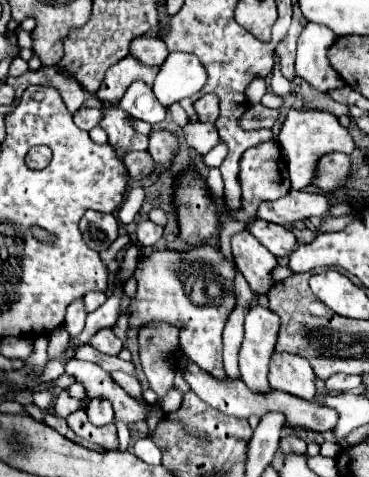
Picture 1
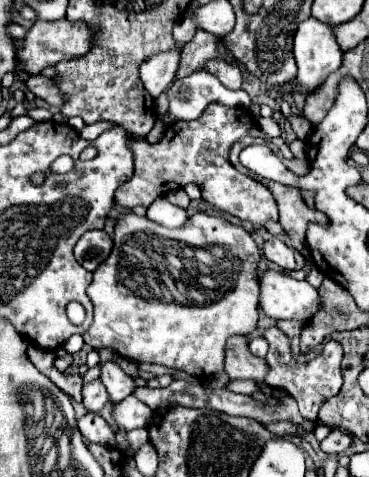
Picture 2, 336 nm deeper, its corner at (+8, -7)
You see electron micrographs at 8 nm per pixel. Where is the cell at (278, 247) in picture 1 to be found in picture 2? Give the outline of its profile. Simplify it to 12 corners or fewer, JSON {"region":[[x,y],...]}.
{"region":[[278,238],[262,254],[282,270],[296,270],[294,248]]}

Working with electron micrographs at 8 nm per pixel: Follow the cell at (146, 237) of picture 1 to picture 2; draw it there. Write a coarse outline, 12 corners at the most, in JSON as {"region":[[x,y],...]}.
{"region":[[166,196],[148,206],[146,218],[166,228],[180,228],[186,210]]}

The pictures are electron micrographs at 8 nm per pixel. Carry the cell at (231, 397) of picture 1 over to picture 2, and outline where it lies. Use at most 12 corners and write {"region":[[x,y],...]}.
{"region":[[344,430],[332,432],[320,442],[322,452],[342,454],[350,446]]}

